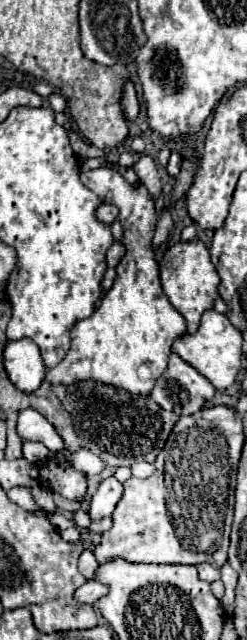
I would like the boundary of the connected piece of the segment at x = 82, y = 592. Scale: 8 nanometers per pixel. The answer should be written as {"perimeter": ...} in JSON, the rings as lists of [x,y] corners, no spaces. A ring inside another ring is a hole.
{"perimeter":[[[86,581],[82,587],[78,587],[76,589],[76,593],[74,593],[74,599],[78,601],[78,603],[96,603],[102,595],[106,595],[108,593],[108,587],[106,585],[102,585],[100,581]]]}

